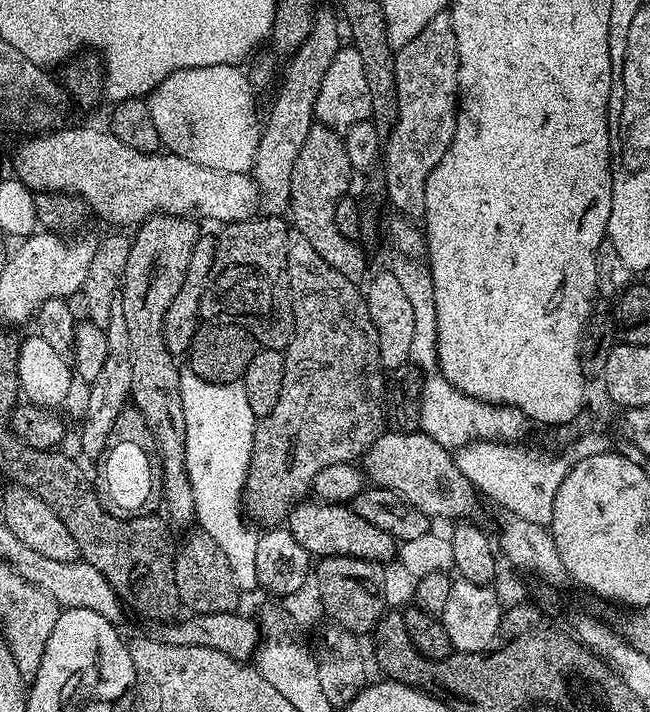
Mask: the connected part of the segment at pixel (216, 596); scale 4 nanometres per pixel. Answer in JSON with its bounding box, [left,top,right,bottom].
[174,530,238,616]

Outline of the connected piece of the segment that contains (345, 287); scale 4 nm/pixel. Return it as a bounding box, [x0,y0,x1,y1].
[242,230,386,526]

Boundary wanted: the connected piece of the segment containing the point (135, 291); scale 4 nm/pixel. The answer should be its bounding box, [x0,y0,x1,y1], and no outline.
[118,214,198,525]

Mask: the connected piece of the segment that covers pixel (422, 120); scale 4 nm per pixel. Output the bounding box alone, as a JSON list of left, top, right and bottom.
[382,15,460,218]

